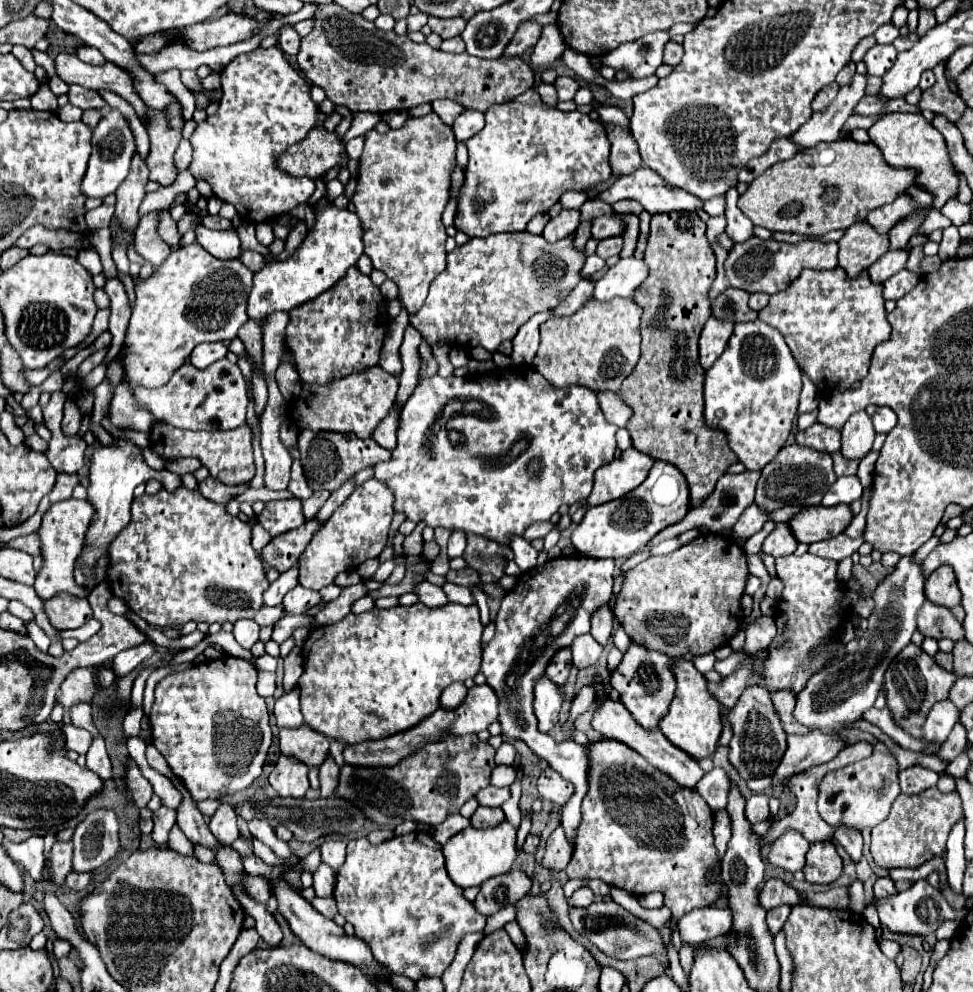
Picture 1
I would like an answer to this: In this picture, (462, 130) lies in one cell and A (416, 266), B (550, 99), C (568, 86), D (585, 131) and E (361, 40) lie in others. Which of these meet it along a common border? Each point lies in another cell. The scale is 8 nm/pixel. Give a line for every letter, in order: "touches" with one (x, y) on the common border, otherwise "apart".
A: touches (454, 134)
B: apart
C: apart
D: touches (480, 130)
E: touches (474, 109)

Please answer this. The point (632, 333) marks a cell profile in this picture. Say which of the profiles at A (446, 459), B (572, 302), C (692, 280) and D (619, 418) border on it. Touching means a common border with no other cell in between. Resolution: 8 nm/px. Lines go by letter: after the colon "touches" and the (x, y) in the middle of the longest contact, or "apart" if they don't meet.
A: touches (561, 387)
B: touches (574, 312)
C: touches (639, 343)
D: touches (607, 391)

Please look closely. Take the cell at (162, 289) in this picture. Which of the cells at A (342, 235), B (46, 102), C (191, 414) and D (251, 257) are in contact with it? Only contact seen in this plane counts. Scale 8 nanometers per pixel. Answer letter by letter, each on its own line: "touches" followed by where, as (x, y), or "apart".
A: touches (248, 296)
B: apart
C: touches (164, 384)
D: touches (246, 266)

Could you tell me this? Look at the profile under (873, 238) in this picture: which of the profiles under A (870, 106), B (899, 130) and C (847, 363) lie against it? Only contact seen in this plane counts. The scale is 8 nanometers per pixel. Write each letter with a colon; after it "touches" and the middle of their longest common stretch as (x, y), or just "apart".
A: apart
B: apart
C: touches (847, 275)

